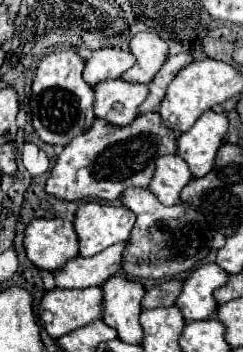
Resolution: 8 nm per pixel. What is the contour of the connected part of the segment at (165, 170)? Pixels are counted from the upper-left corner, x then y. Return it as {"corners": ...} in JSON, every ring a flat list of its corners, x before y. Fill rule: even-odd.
{"corners":[[161,157,157,159,157,173,153,177,151,193,157,195,157,199,165,205,177,205,181,203,181,191,185,185,193,181,193,173,189,171,189,165,177,157]]}

